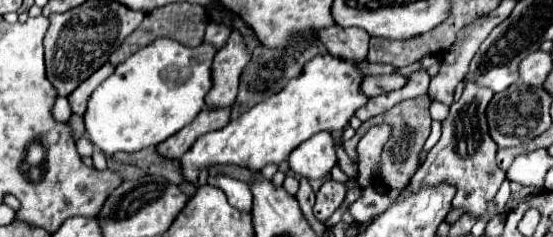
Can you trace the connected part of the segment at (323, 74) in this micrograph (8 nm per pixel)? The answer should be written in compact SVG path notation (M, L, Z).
M323 54L323 56L315 56L311 58L303 72L289 80L289 84L277 94L277 96L271 96L271 98L265 98L261 104L253 106L249 112L241 114L241 118L237 120L231 120L225 128L221 130L215 130L211 134L205 134L205 136L199 136L199 140L181 156L181 174L187 182L195 182L199 172L203 168L209 168L213 164L237 164L237 166L243 166L251 172L261 172L263 166L267 164L281 164L283 160L287 160L287 156L305 140L309 140L313 134L317 132L337 132L337 130L343 130L345 124L349 122L349 118L355 114L357 108L361 108L367 100L365 94L361 94L361 78L363 74L357 70L357 64L351 62L351 60L341 60L341 58L335 58L335 56L329 56L329 54Z

